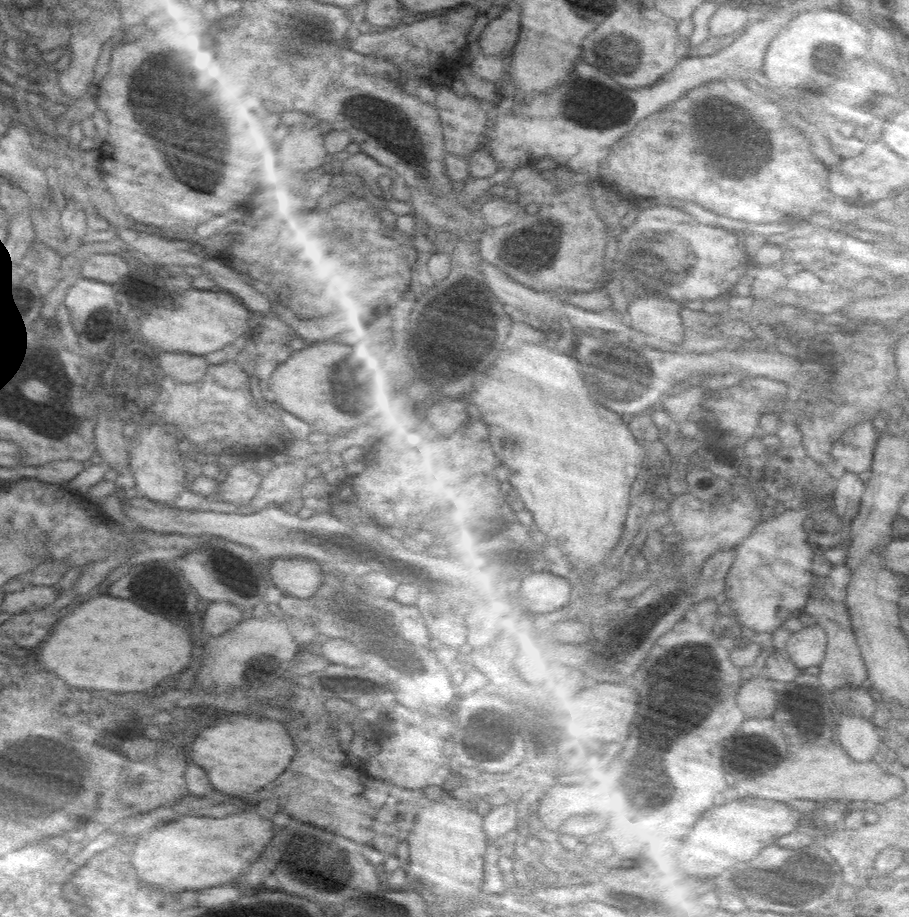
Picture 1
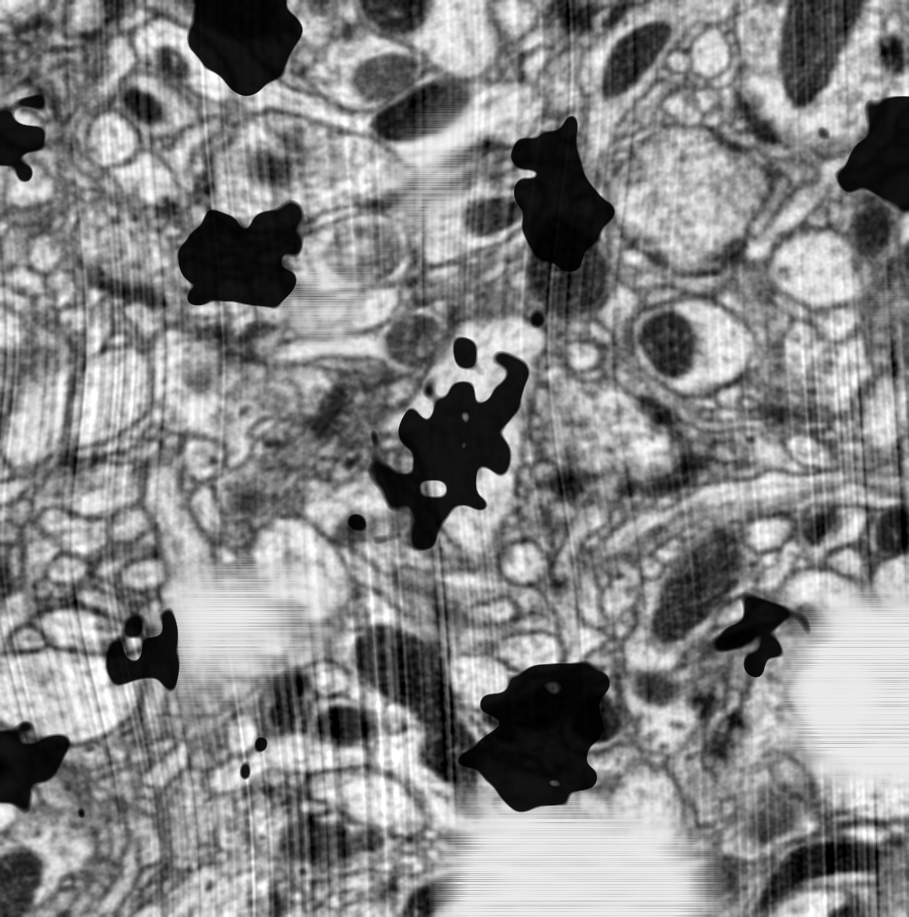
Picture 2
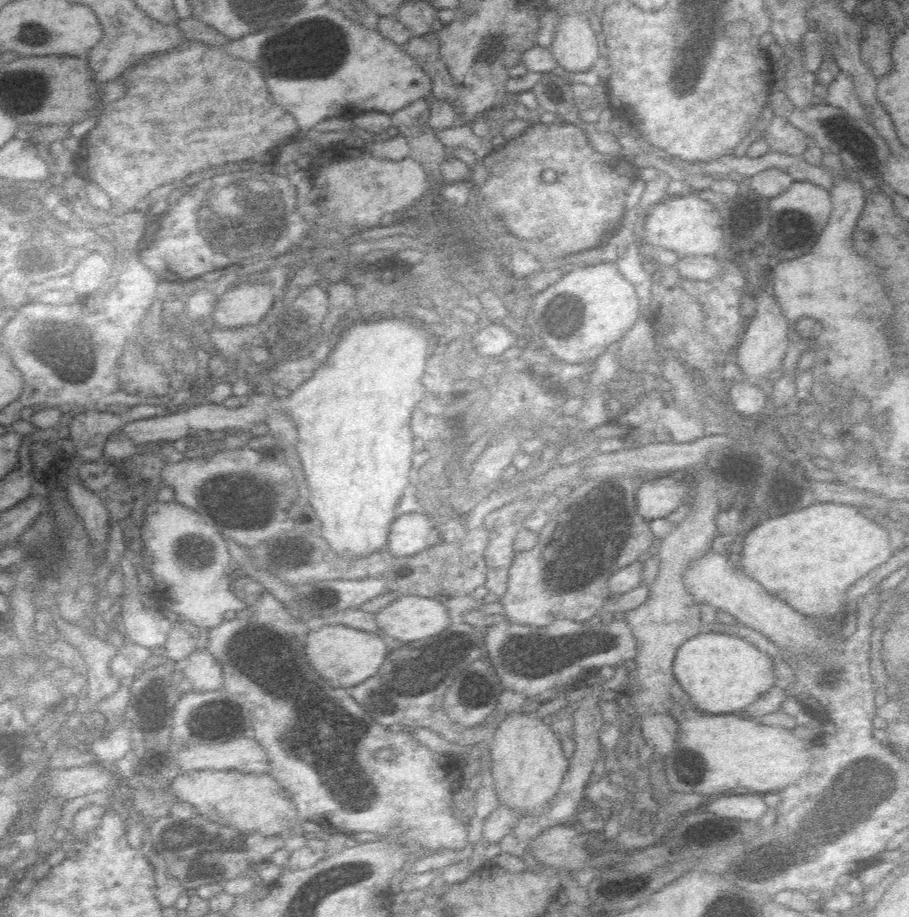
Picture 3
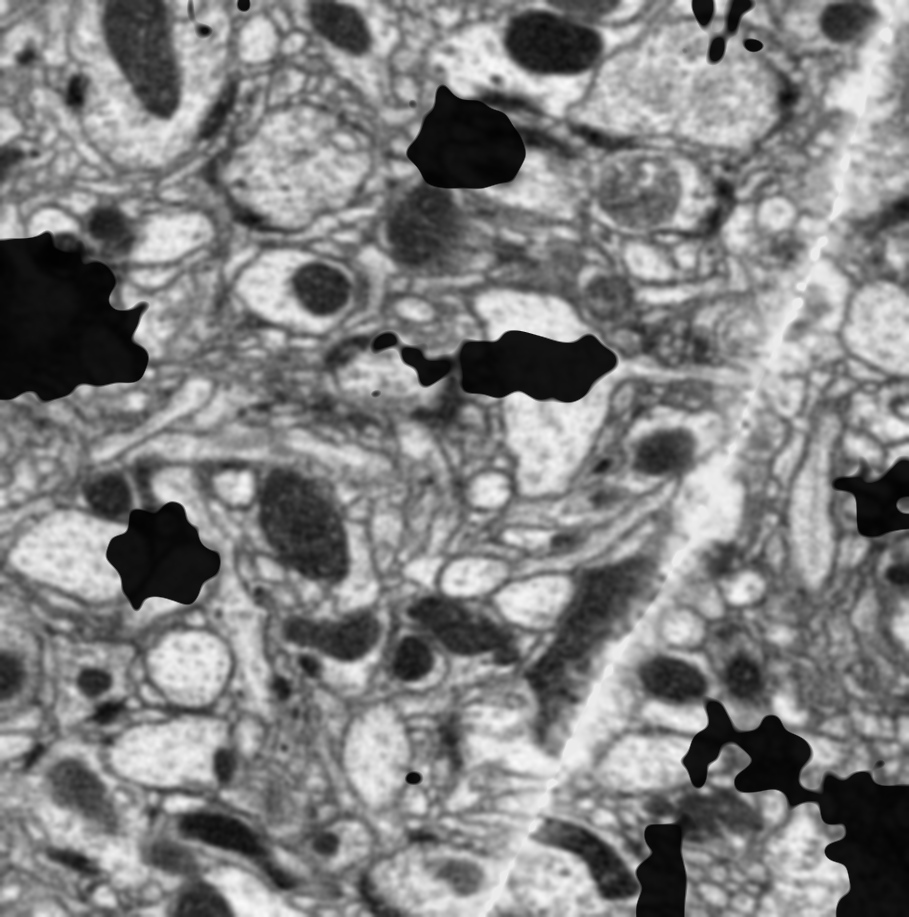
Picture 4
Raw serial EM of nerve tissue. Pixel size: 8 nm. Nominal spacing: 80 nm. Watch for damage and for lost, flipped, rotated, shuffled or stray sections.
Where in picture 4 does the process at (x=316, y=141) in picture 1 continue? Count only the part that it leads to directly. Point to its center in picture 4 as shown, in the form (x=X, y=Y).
(x=257, y=41)

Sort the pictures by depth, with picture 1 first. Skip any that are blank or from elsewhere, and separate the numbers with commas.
1, 2, 4, 3

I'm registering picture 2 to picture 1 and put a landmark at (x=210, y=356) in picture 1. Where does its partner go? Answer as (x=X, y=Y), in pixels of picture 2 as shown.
(x=814, y=317)

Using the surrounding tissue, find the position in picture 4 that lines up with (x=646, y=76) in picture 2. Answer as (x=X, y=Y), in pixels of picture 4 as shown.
(x=325, y=48)

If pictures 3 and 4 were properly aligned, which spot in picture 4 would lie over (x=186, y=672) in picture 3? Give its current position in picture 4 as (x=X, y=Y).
(x=704, y=631)

